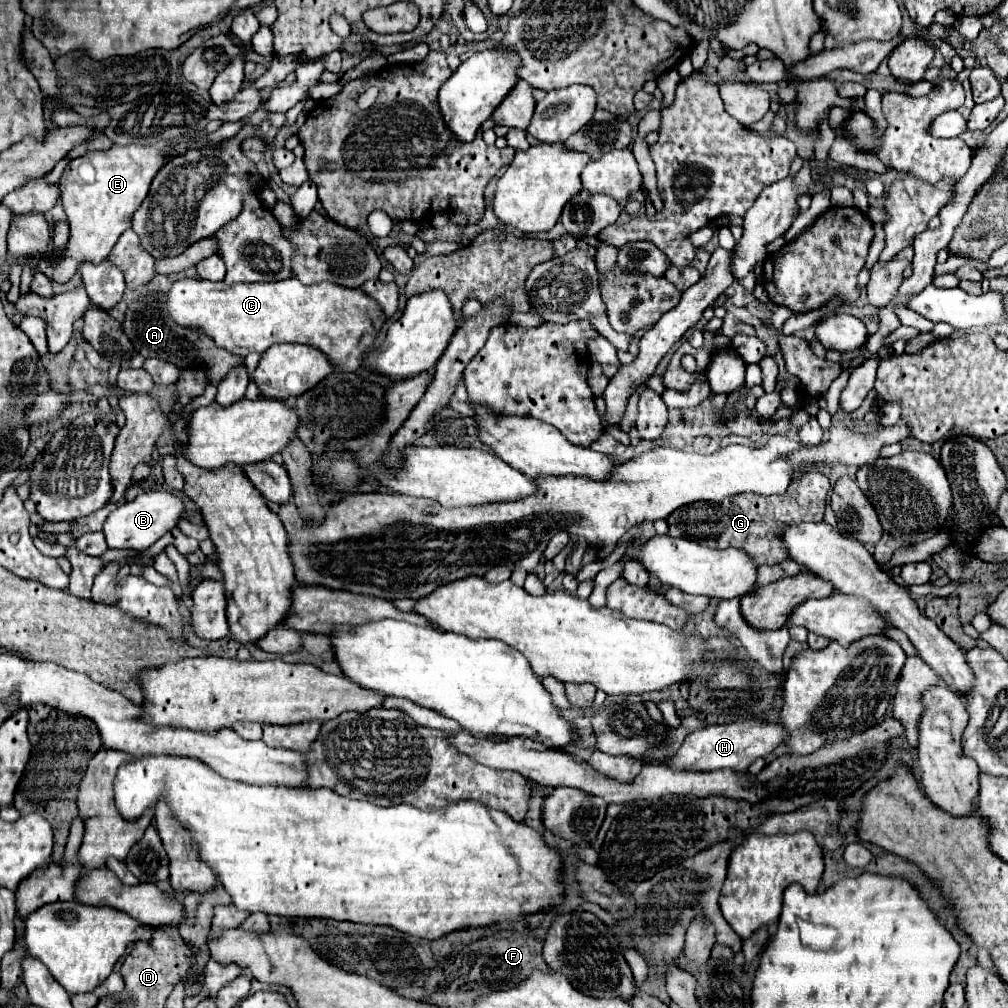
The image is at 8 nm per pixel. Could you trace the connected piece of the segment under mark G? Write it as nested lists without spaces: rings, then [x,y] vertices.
[[[807,470],[803,476],[791,480],[785,494],[775,496],[759,496],[759,494],[735,494],[719,502],[693,502],[671,516],[669,522],[669,536],[673,538],[687,538],[699,542],[709,548],[727,548],[735,546],[743,552],[751,554],[755,562],[775,566],[789,560],[789,550],[783,544],[783,538],[775,538],[783,526],[801,524],[801,522],[823,522],[825,500],[831,484],[829,478],[817,470]]]

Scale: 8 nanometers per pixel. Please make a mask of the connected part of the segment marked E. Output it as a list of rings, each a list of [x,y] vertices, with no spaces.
[[[165,142],[153,146],[113,146],[103,152],[87,152],[81,158],[69,160],[59,180],[61,204],[71,226],[69,242],[63,248],[53,248],[45,258],[41,258],[37,262],[37,270],[53,282],[65,284],[73,278],[81,262],[103,262],[119,236],[131,228],[133,212],[147,196],[151,178],[167,160],[163,154],[165,148],[169,148]]]

